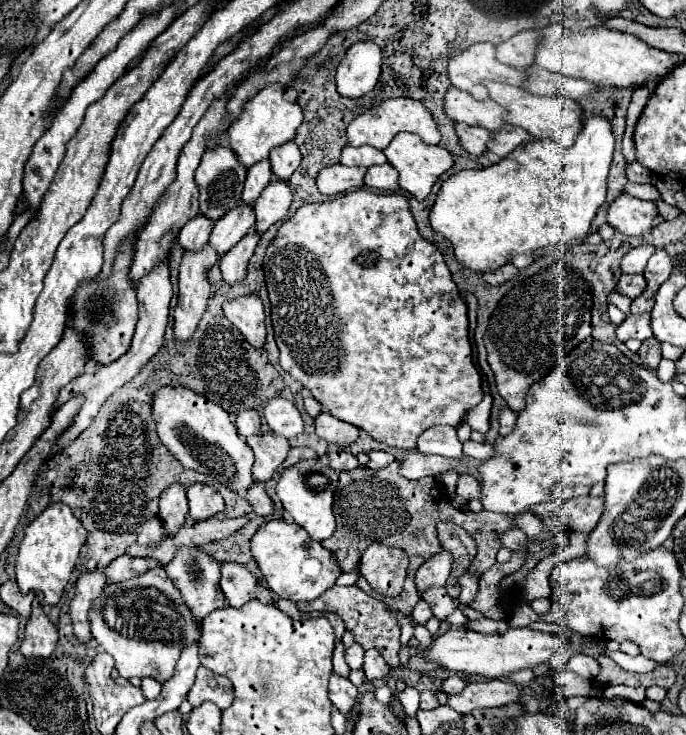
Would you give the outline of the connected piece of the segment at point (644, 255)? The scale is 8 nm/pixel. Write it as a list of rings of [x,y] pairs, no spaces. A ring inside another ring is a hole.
[[[639,246],[633,248],[631,252],[627,252],[627,256],[623,256],[621,260],[621,270],[627,274],[641,274],[645,270],[645,264],[649,260],[649,256],[655,252],[655,246]]]

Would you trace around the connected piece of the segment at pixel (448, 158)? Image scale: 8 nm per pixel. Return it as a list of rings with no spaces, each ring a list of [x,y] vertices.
[[[399,132],[391,144],[383,150],[387,162],[397,168],[399,172],[399,186],[407,192],[411,192],[417,200],[425,200],[433,188],[433,184],[437,182],[437,178],[447,172],[453,166],[453,156],[439,148],[439,146],[427,146],[423,140],[419,140],[419,136],[415,134],[407,134],[407,132]]]

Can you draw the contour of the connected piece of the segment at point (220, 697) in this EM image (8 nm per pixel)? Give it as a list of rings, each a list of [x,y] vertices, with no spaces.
[[[201,666],[197,670],[195,684],[189,690],[189,694],[187,694],[187,700],[191,702],[193,708],[209,700],[209,702],[215,702],[221,710],[225,710],[233,702],[231,680],[225,678],[225,676],[219,676],[215,672],[211,672],[205,666]]]

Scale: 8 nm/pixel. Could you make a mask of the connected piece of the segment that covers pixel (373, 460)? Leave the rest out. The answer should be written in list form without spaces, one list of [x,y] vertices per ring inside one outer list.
[[[371,450],[367,456],[369,456],[369,466],[371,468],[381,468],[381,466],[389,466],[391,464],[391,454],[389,452]]]

